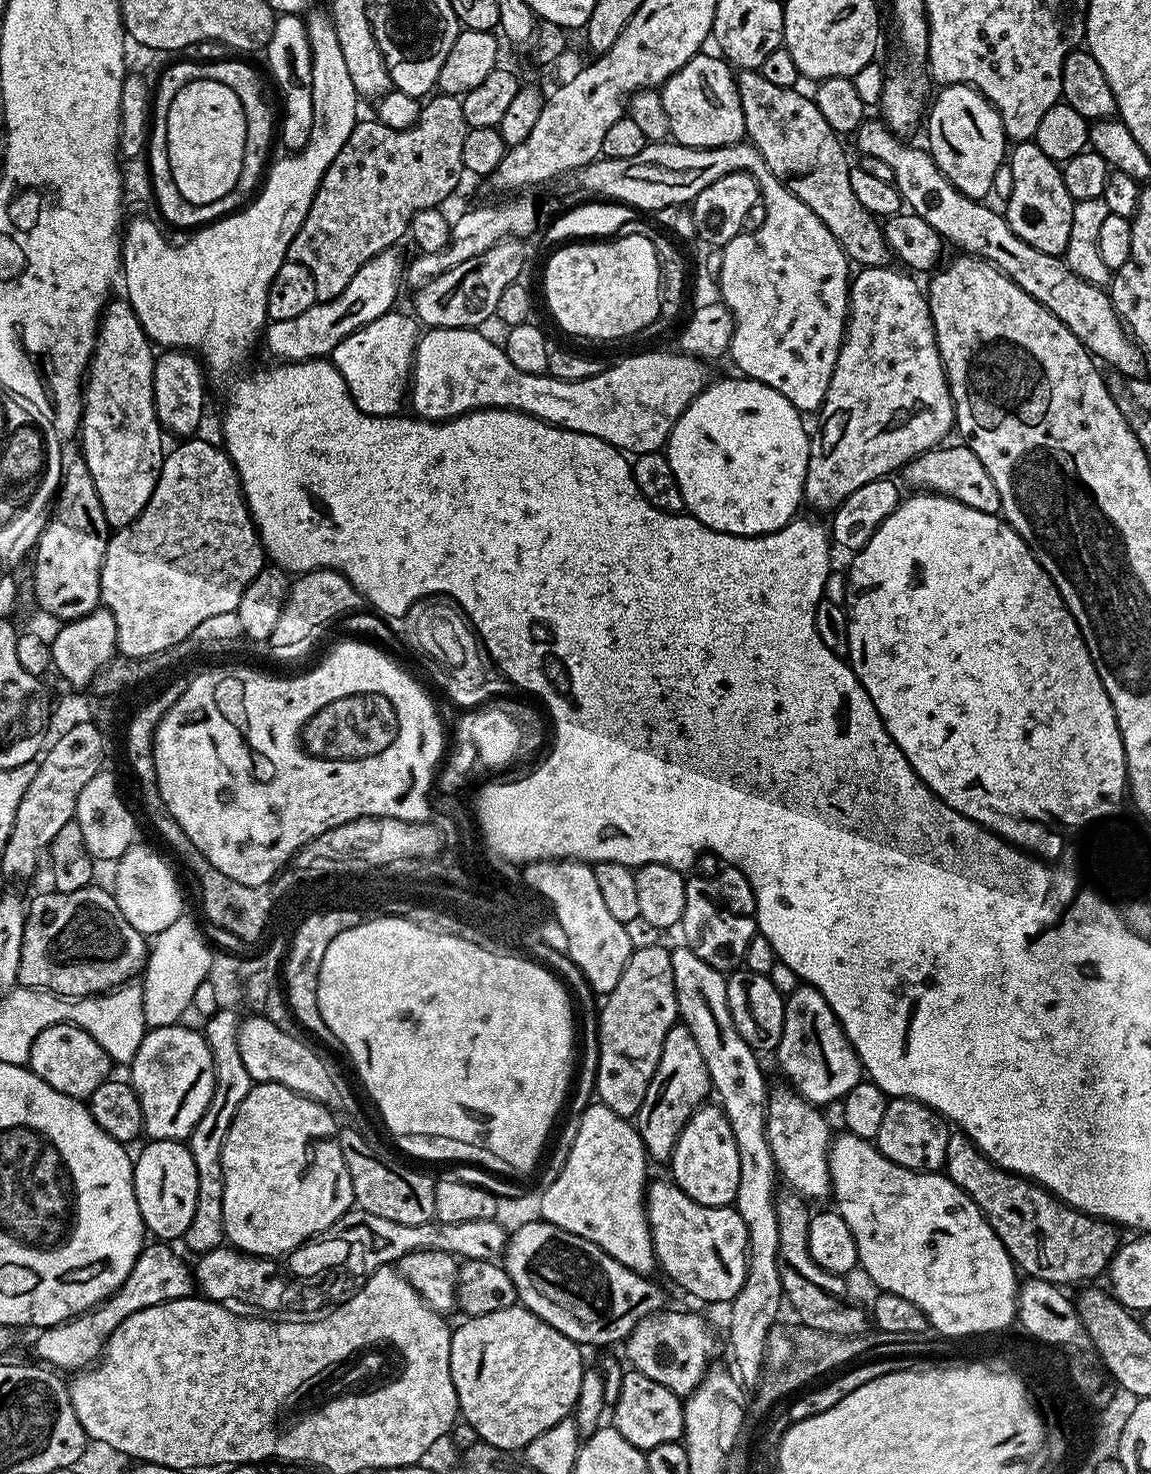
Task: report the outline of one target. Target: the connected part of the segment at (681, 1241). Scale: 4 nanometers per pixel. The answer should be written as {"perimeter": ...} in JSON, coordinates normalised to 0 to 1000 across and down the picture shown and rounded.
{"perimeter":[[[583,800],[570,801],[562,804],[561,806],[561,822],[563,823],[563,831],[566,835],[566,845],[570,849],[570,856],[573,862],[578,863],[589,873],[594,877],[599,877],[605,882],[613,882],[615,885],[629,885],[632,885],[645,875],[645,870],[648,870],[648,864],[650,864],[650,835],[648,834],[648,829],[645,829],[645,826],[639,822],[639,819],[625,820],[624,818],[613,818],[610,815],[603,815],[603,813],[599,813],[594,809],[589,804]]]}

